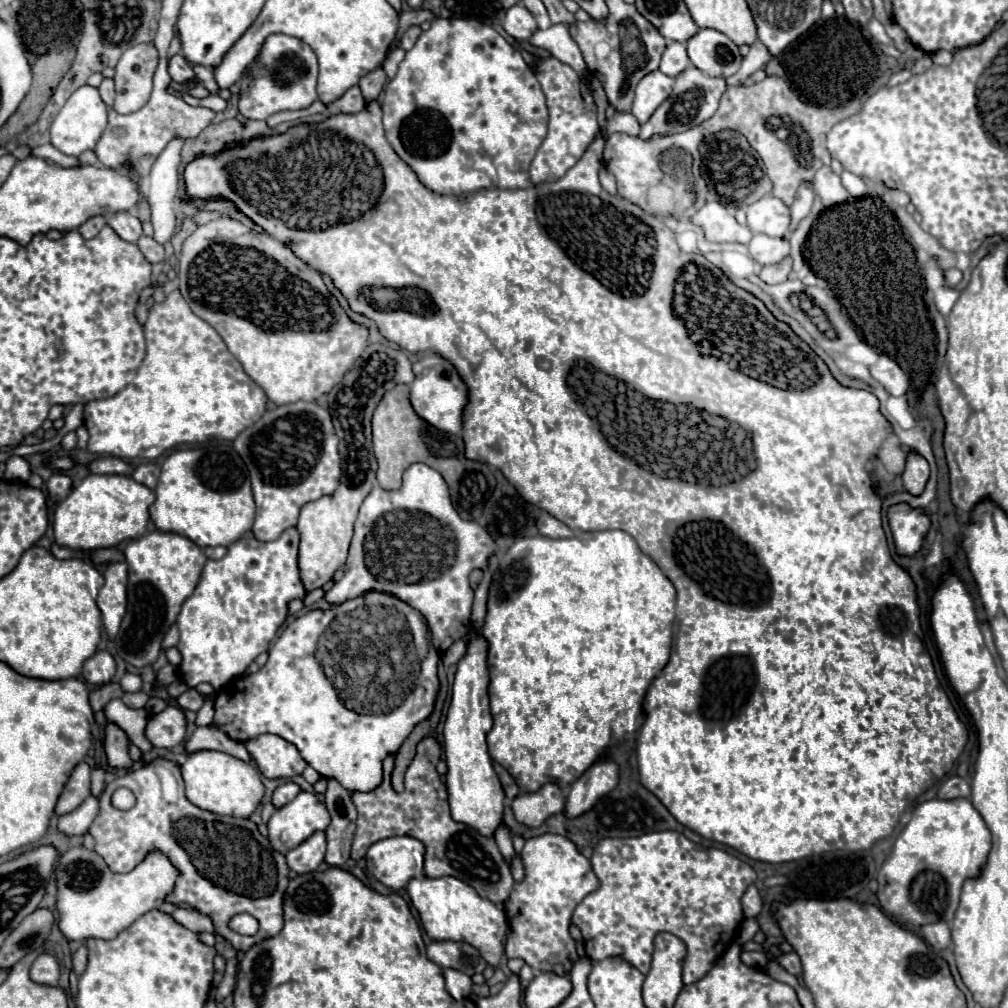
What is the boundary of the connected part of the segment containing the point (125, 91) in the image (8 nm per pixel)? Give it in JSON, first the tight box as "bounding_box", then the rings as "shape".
{"bounding_box":[114,41,158,113],"shape":[[[152,41],[138,43],[124,51],[114,67],[118,113],[134,113],[146,105],[152,91],[152,75],[158,67],[158,49]]]}

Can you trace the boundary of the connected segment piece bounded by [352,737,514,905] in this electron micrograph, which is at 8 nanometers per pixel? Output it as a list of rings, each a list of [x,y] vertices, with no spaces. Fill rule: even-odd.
[[[426,737],[420,741],[416,749],[416,757],[410,763],[404,779],[404,791],[396,793],[390,785],[386,785],[386,775],[382,783],[368,791],[354,791],[352,801],[358,809],[358,829],[352,843],[352,859],[362,859],[368,847],[380,839],[394,835],[410,835],[424,843],[424,873],[426,877],[456,877],[468,883],[476,893],[496,905],[508,899],[508,893],[514,887],[514,879],[510,873],[510,865],[502,857],[496,841],[486,841],[484,835],[474,831],[468,825],[454,823],[448,809],[446,785],[436,771],[436,763],[440,759],[440,743],[434,737]]]

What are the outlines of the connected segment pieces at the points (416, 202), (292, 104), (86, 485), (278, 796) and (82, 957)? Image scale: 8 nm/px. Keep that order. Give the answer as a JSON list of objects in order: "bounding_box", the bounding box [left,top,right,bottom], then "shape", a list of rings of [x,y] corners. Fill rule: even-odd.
[{"bounding_box":[184,101,966,864],"shape":[[[374,101],[356,115],[332,115],[324,123],[296,125],[282,135],[256,139],[226,149],[216,157],[198,157],[188,163],[184,179],[188,197],[232,199],[242,213],[264,227],[272,237],[284,241],[302,261],[330,275],[334,285],[350,301],[350,307],[374,319],[388,341],[398,343],[410,353],[434,349],[448,359],[470,391],[464,411],[468,459],[498,467],[528,503],[548,511],[574,531],[624,529],[672,581],[678,595],[672,625],[671,650],[675,651],[671,651],[672,657],[664,671],[650,683],[644,695],[644,723],[638,731],[636,755],[640,783],[664,801],[664,807],[676,821],[710,841],[724,843],[750,859],[769,864],[798,861],[840,849],[870,849],[876,841],[892,835],[896,823],[910,805],[908,793],[922,793],[928,785],[934,785],[936,777],[946,777],[966,745],[966,729],[954,713],[946,693],[940,689],[930,655],[918,639],[922,629],[914,583],[890,557],[882,529],[880,497],[874,493],[870,473],[864,469],[866,461],[878,453],[880,443],[892,435],[892,427],[878,411],[878,399],[870,391],[842,387],[834,377],[828,381],[830,373],[818,375],[820,357],[808,345],[794,349],[782,335],[786,323],[776,321],[760,299],[730,283],[728,277],[728,283],[720,287],[708,269],[688,263],[696,261],[698,255],[684,255],[676,245],[674,233],[660,219],[644,213],[638,205],[606,193],[598,181],[602,145],[602,141],[594,141],[592,149],[588,149],[560,181],[514,191],[482,189],[458,199],[454,195],[432,193],[418,181],[416,173],[386,141],[382,109]],[[374,183],[382,183],[382,193],[376,203]],[[292,209],[358,209],[360,215],[350,223],[336,223],[334,227],[312,231],[306,219],[300,221],[304,223],[300,225],[302,229],[296,225],[296,211]],[[432,261],[436,261],[436,269],[444,269],[444,273],[432,273]],[[406,287],[418,287],[422,293],[400,293]]]},{"bounding_box":[240,33,318,119],"shape":[[[282,33],[270,35],[256,59],[256,65],[248,69],[244,81],[240,81],[240,113],[246,119],[268,119],[278,111],[298,111],[310,107],[316,97],[316,77],[318,77],[318,61],[308,45],[298,41],[296,37],[288,37]]]},{"bounding_box":[52,475,154,551],"shape":[[[88,475],[62,503],[58,503],[52,523],[54,539],[60,547],[90,551],[142,537],[148,527],[148,509],[154,499],[154,491],[136,483],[130,475]]]},{"bounding_box":[272,781,300,807],"shape":[[[290,781],[290,783],[284,783],[284,785],[276,787],[274,797],[272,797],[272,803],[274,803],[276,807],[282,807],[282,805],[290,803],[298,793],[300,793],[300,785],[296,785],[296,783],[292,783],[292,781]]]},{"bounding_box":[72,945,88,975],"shape":[[[82,945],[82,947],[74,953],[72,961],[74,961],[74,971],[76,971],[76,975],[84,973],[84,969],[86,969],[86,961],[88,961],[88,947]]]}]

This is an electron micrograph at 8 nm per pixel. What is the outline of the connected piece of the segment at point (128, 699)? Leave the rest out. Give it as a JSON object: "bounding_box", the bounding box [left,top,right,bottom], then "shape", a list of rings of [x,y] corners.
{"bounding_box":[122,691,148,709],"shape":[[[138,691],[138,693],[124,693],[122,701],[124,701],[128,707],[132,707],[132,709],[142,709],[142,707],[146,705],[146,701],[148,701],[148,695],[142,693],[142,691]]]}

